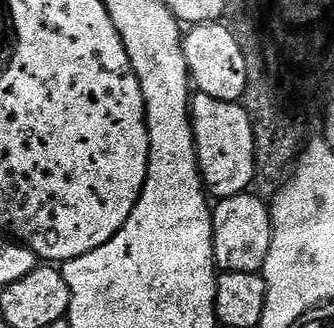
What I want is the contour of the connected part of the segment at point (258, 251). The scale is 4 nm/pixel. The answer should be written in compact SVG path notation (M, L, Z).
M251 191L216 200L212 208L212 245L216 267L220 272L234 274L263 273L266 254L270 254L272 241L272 213L269 205Z

